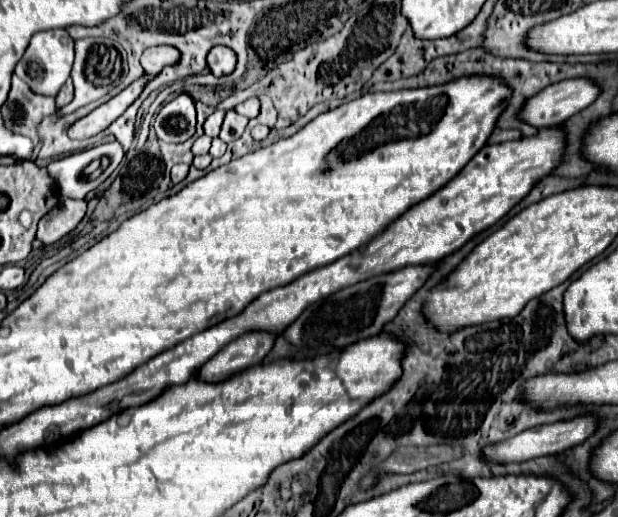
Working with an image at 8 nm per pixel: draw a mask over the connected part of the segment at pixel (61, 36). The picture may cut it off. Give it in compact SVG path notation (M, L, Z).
M56 28L48 32L36 32L26 48L24 56L16 64L16 74L36 92L44 96L56 96L62 84L68 80L74 62L74 40L70 38L68 30Z

